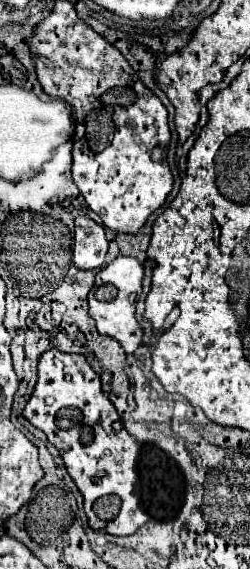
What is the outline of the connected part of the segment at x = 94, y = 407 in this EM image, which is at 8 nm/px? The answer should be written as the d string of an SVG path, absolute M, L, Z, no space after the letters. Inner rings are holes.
M47 350L39 360L39 380L22 415L42 430L59 450L67 472L83 494L83 508L91 528L103 528L115 536L129 536L149 520L149 514L141 508L141 502L135 496L133 484L139 474L143 474L139 476L139 482L163 480L163 450L155 444L141 442L139 452L137 440L123 426L123 420L109 400L109 394L101 388L99 374L89 366L83 354ZM107 494L117 494L121 498L121 512L115 520L111 520L111 524L99 520L93 512L93 502Z

